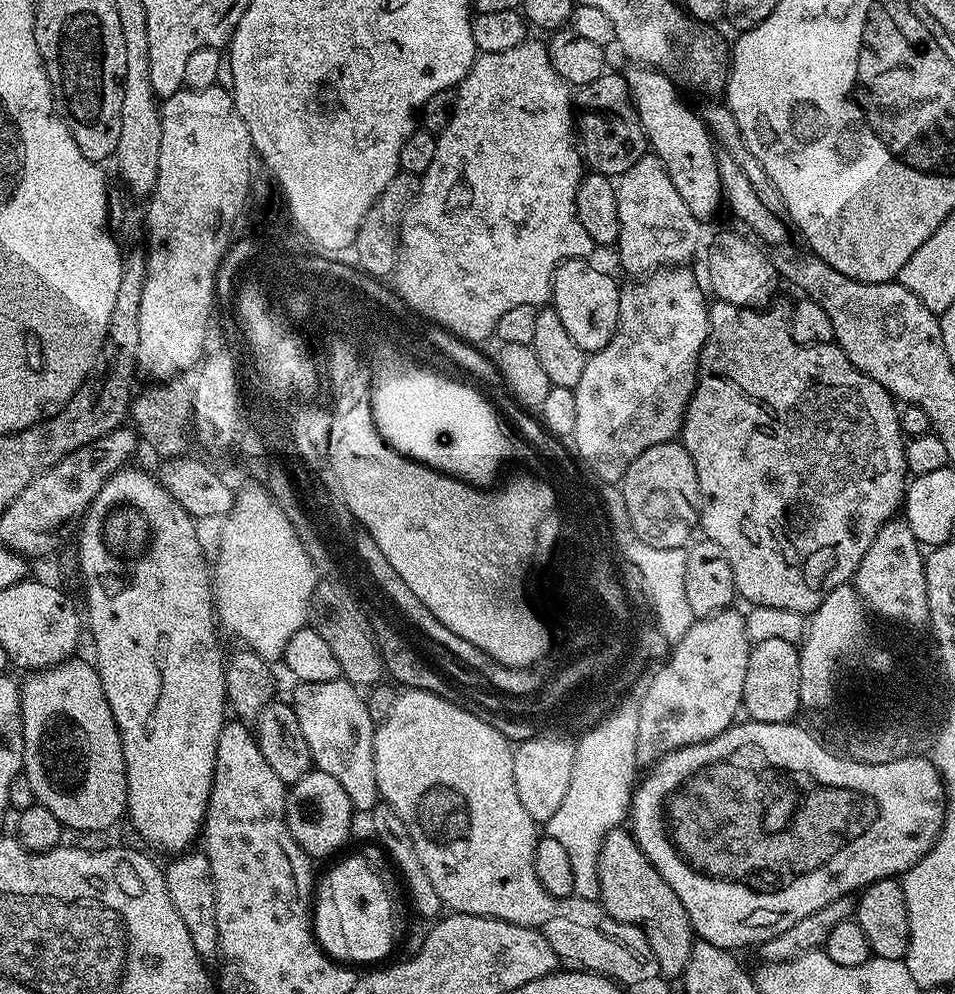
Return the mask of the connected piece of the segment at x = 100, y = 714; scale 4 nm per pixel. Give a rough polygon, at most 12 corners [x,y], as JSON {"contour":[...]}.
{"contour":[[69,658],[20,684],[22,774],[65,829],[128,810],[100,674]]}

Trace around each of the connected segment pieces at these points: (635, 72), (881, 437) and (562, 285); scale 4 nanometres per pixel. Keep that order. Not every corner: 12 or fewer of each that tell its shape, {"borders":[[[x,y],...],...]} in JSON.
{"borders":[[[626,72],[674,190],[707,222],[722,208],[717,145],[671,75]],[[716,300],[682,443],[739,599],[811,614],[906,491],[897,401]],[[587,259],[552,275],[551,307],[586,354],[619,322],[621,289]]]}

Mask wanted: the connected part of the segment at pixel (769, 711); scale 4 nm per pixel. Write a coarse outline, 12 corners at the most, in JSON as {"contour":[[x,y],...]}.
{"contour":[[751,645],[743,711],[767,724],[797,719],[800,649]]}

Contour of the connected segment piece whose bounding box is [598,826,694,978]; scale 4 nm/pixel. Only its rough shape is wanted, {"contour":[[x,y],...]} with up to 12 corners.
{"contour":[[631,831],[600,842],[599,903],[644,928],[660,973],[692,953],[688,911]]}

